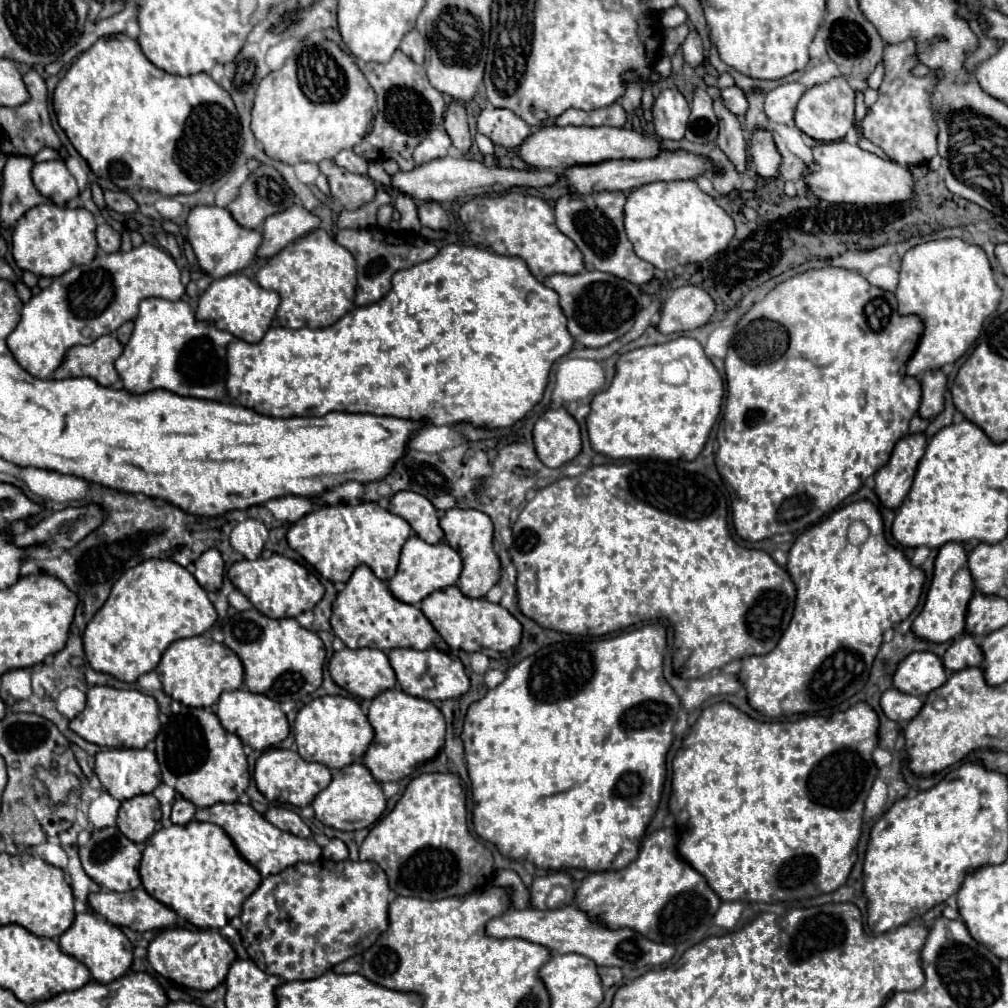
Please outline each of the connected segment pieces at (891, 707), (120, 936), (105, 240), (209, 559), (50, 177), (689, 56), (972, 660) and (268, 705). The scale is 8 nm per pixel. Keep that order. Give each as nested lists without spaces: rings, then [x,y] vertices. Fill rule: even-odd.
[[[891,688],[881,696],[881,708],[883,708],[883,712],[885,712],[885,716],[889,720],[909,722],[923,708],[923,700],[917,698],[917,696],[905,694],[905,692],[897,690],[897,688]]]
[[[91,912],[75,916],[71,928],[61,934],[59,946],[65,954],[75,956],[79,962],[83,962],[91,970],[91,976],[101,984],[121,978],[133,964],[133,944],[127,940],[127,936],[117,926]]]
[[[99,224],[97,226],[97,242],[99,242],[101,250],[117,252],[121,246],[121,236],[109,224]]]
[[[213,548],[203,552],[197,562],[195,562],[195,572],[193,576],[197,578],[197,582],[207,590],[207,592],[217,592],[223,584],[223,558],[221,554]]]
[[[61,160],[35,164],[31,176],[37,190],[43,196],[51,198],[55,204],[67,204],[69,200],[77,198],[77,182]]]
[[[695,30],[687,34],[681,48],[683,48],[683,58],[685,58],[685,62],[689,66],[697,68],[703,62],[703,46],[701,46],[701,38],[699,38],[699,34]]]
[[[963,634],[961,638],[957,638],[943,656],[943,664],[951,672],[957,672],[969,666],[983,666],[983,662],[985,662],[983,650],[975,642],[973,634]]]
[[[245,688],[221,694],[221,698],[217,702],[217,718],[221,720],[221,726],[227,732],[237,734],[239,740],[243,744],[251,746],[253,750],[265,750],[265,748],[271,748],[271,746],[283,742],[291,730],[287,716],[281,712],[279,702],[275,702],[263,694],[253,694]]]

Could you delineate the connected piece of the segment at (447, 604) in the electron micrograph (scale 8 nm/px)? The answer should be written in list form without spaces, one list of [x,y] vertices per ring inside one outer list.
[[[459,586],[435,590],[423,600],[421,610],[453,650],[481,652],[489,658],[503,658],[513,652],[513,648],[517,648],[521,642],[523,628],[519,620],[509,614],[509,610],[489,602],[487,598],[467,598],[459,590]]]

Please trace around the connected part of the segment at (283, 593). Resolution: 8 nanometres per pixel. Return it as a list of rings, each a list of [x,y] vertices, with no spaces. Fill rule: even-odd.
[[[273,554],[271,558],[257,558],[257,560],[241,560],[229,568],[229,580],[241,590],[249,602],[269,618],[295,618],[305,610],[313,610],[315,604],[323,598],[325,588],[321,586],[319,578],[311,574],[305,566],[297,564],[287,556]]]

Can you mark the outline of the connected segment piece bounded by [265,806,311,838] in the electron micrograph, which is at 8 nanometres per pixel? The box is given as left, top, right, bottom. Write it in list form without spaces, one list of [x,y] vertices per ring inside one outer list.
[[[273,806],[265,812],[265,818],[277,826],[279,830],[285,830],[285,832],[291,832],[295,836],[301,836],[301,838],[309,838],[309,828],[307,824],[293,812],[293,810],[287,810],[283,806]]]

